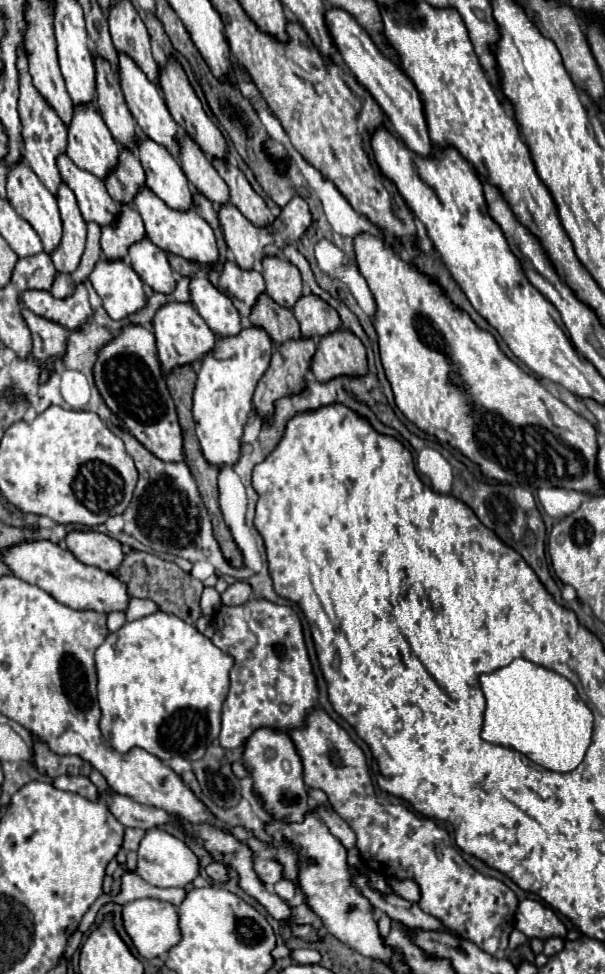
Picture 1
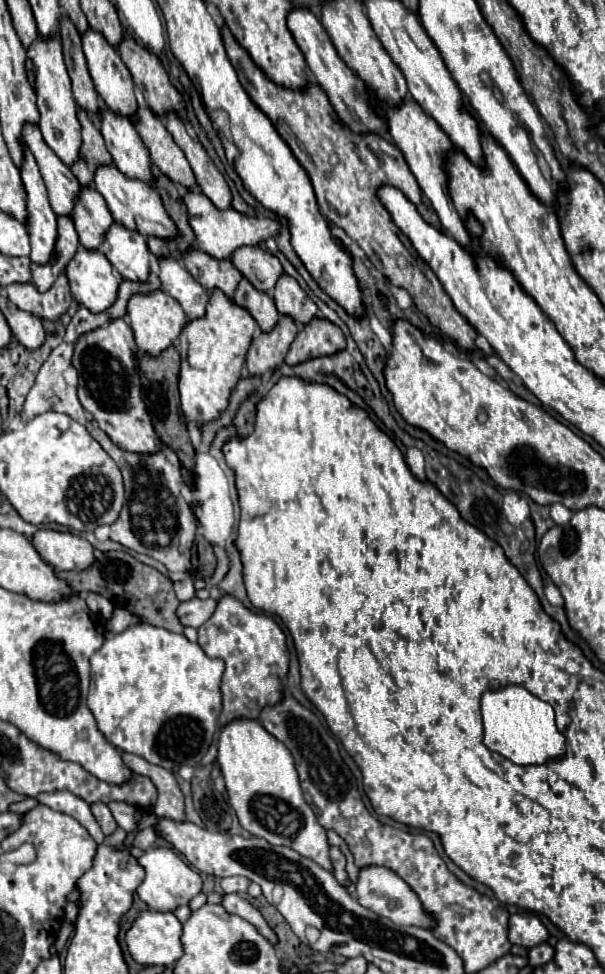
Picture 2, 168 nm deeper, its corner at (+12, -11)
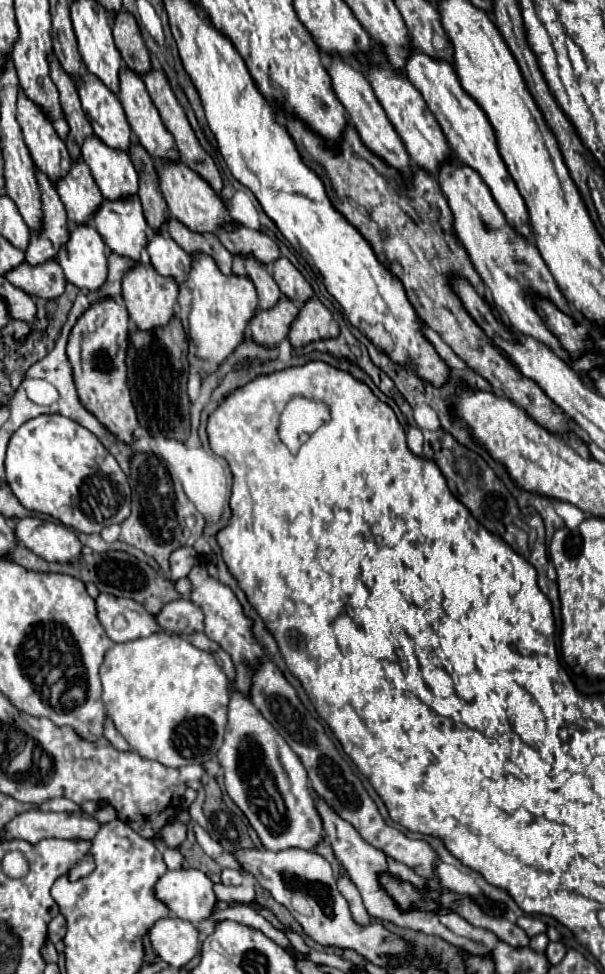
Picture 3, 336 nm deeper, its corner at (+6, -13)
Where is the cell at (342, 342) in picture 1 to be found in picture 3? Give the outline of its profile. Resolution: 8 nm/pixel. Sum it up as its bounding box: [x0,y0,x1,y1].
[288,297,338,347]

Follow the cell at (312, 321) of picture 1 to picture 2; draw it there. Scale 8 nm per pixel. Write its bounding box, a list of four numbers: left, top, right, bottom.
[272,275,318,325]

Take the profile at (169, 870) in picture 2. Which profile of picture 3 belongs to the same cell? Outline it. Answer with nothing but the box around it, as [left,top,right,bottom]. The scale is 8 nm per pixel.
[156,869,216,923]

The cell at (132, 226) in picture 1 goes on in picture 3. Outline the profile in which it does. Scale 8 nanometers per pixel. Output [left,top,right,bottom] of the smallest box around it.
[56,159,104,223]

